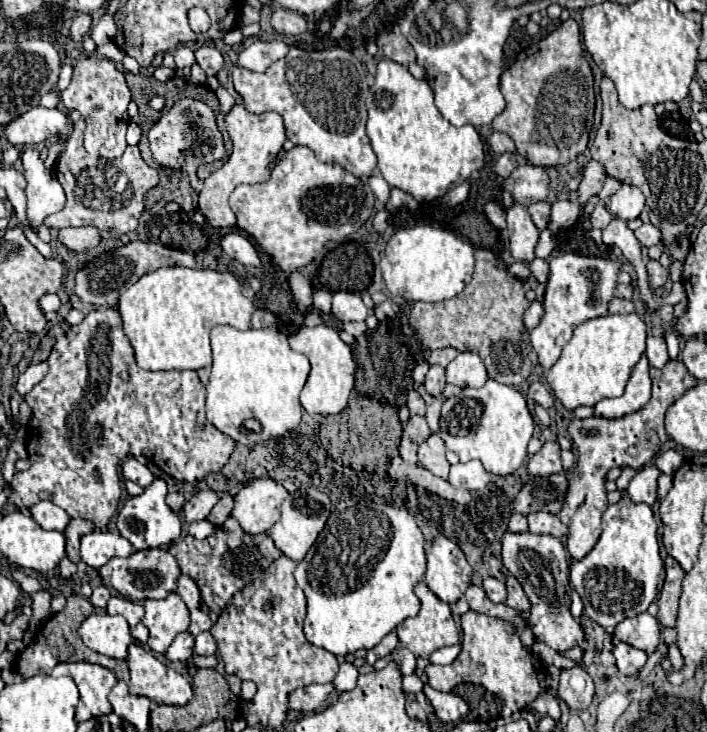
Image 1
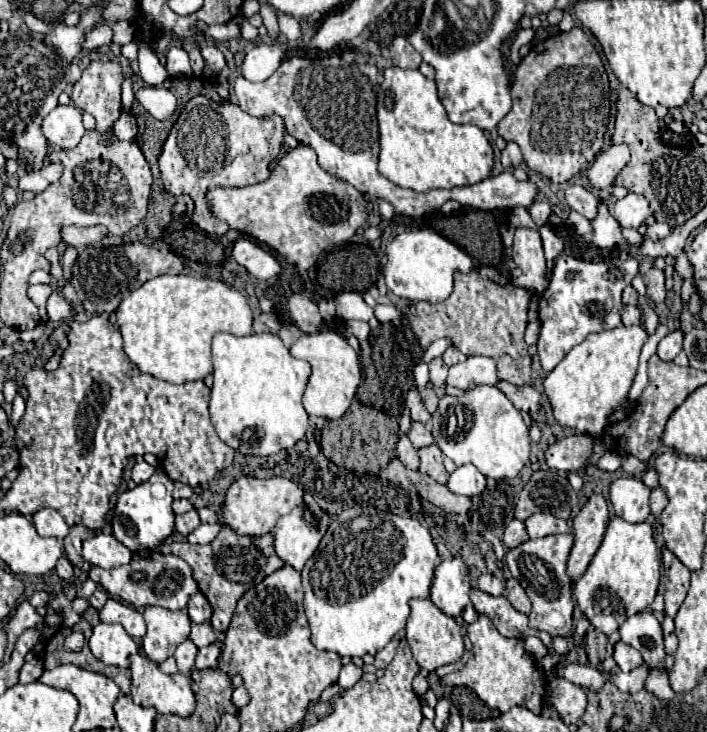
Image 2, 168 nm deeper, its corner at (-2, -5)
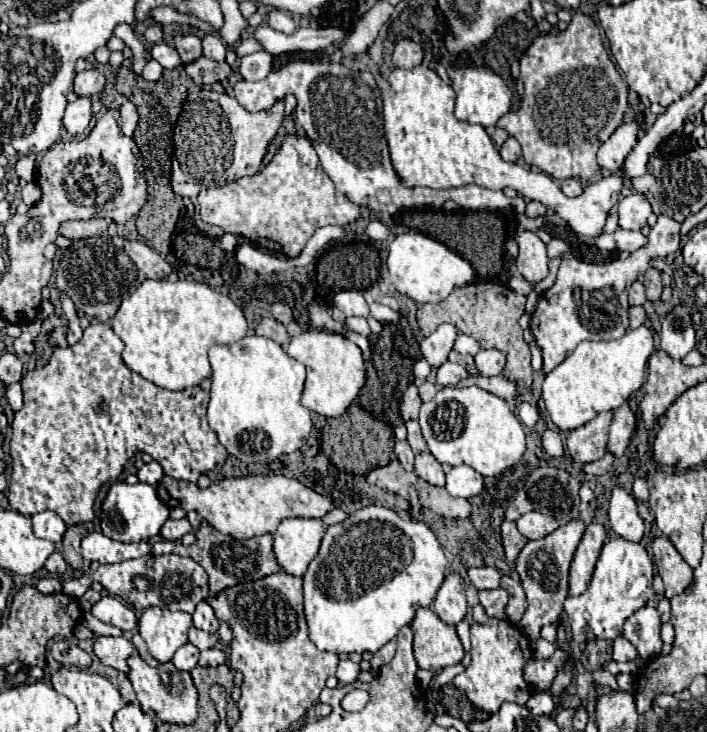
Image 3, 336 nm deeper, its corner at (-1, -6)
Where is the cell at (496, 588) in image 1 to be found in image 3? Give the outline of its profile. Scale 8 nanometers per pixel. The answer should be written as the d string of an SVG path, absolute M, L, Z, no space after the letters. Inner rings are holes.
M481 566L481 568L469 568L469 578L477 590L495 590L499 586L501 574L497 572L497 568Z

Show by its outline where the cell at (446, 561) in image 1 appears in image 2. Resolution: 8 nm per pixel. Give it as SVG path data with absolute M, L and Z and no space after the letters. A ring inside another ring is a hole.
M460 557L442 561L434 571L430 601L446 615L458 617L470 603L470 575Z

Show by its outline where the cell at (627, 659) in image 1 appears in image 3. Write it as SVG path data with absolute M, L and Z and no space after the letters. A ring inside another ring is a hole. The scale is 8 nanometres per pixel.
M623 636L613 640L613 660L615 662L629 662L635 658L637 658L637 650L629 640L625 640Z

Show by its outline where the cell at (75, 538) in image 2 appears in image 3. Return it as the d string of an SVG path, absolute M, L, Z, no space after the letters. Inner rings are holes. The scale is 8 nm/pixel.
M80 525L69 526L64 534L62 540L63 556L71 568L83 566L83 558L81 558L79 550L81 541L87 534L88 531Z

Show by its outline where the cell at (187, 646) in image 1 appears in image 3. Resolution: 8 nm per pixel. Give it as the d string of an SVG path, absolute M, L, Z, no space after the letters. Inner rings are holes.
M185 644L175 652L171 662L177 670L193 670L197 666L197 658L199 658L199 650L193 644Z

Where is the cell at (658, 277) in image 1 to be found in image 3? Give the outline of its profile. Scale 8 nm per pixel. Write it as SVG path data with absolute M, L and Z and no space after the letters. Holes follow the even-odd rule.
M649 268L643 276L643 284L647 288L647 300L651 302L657 302L661 298L661 290L663 290L663 284L661 284L661 274L655 270L655 268Z

